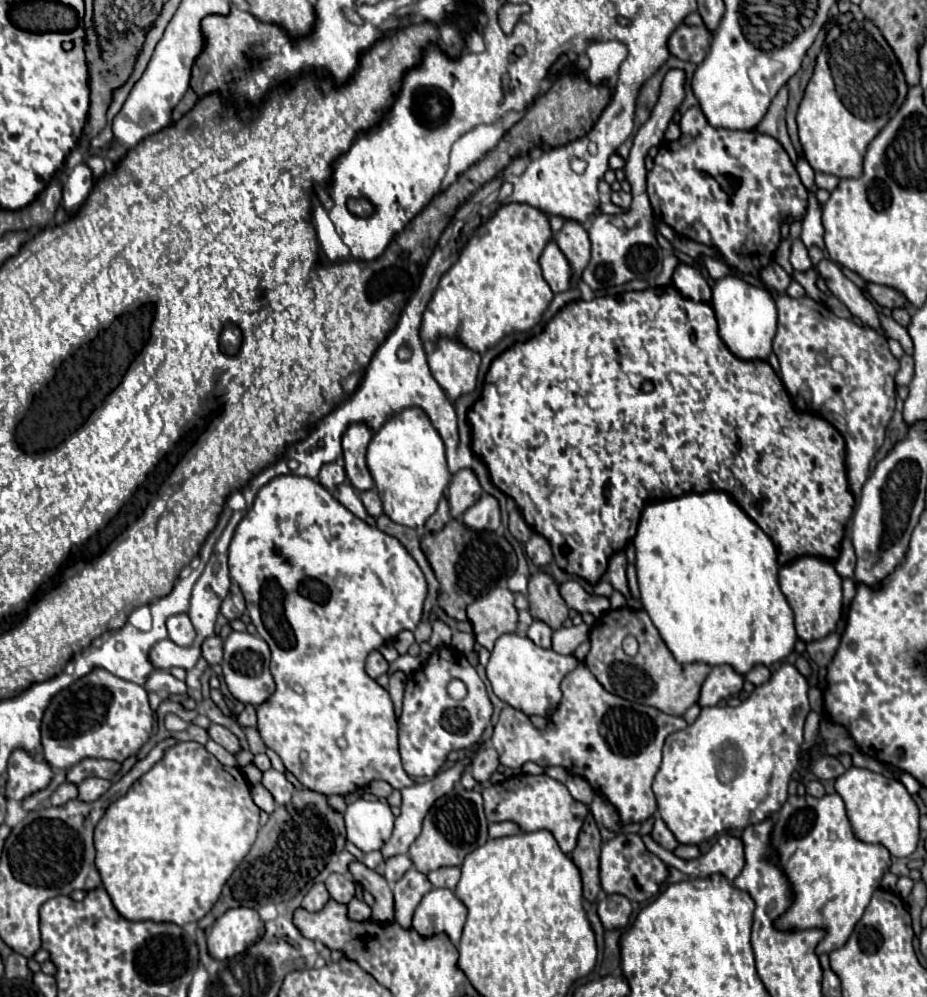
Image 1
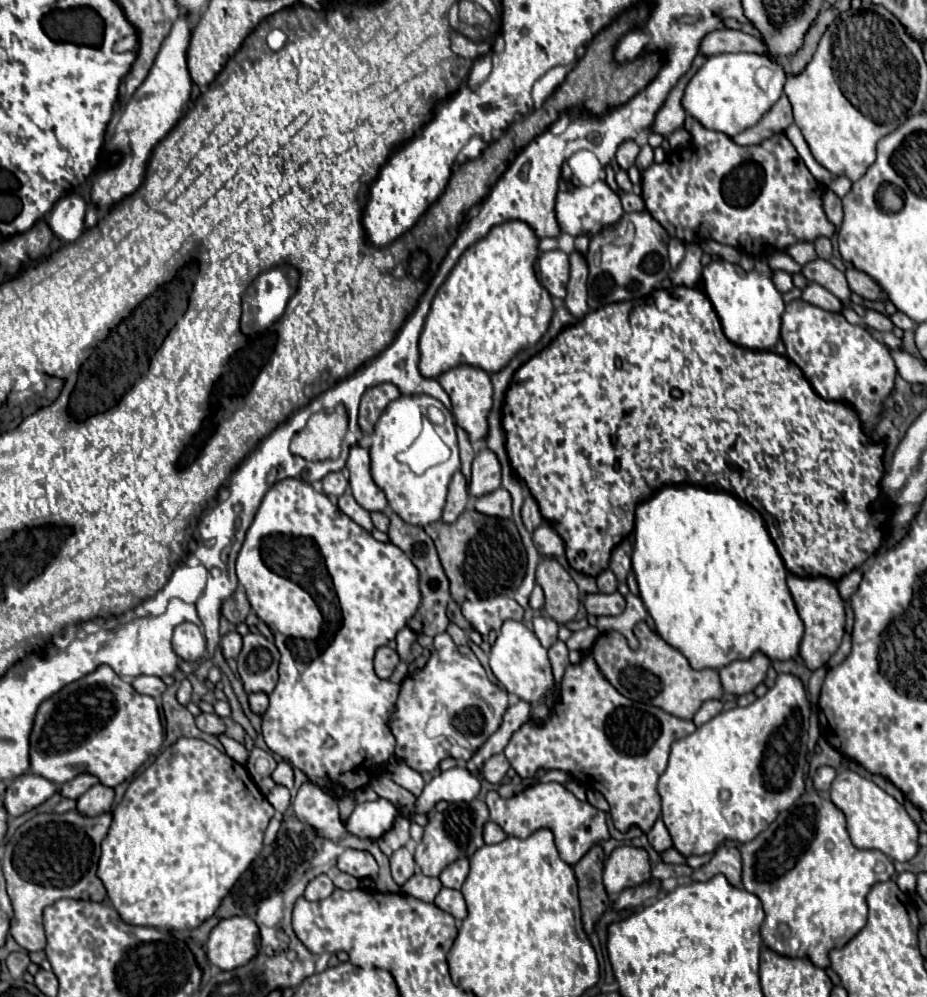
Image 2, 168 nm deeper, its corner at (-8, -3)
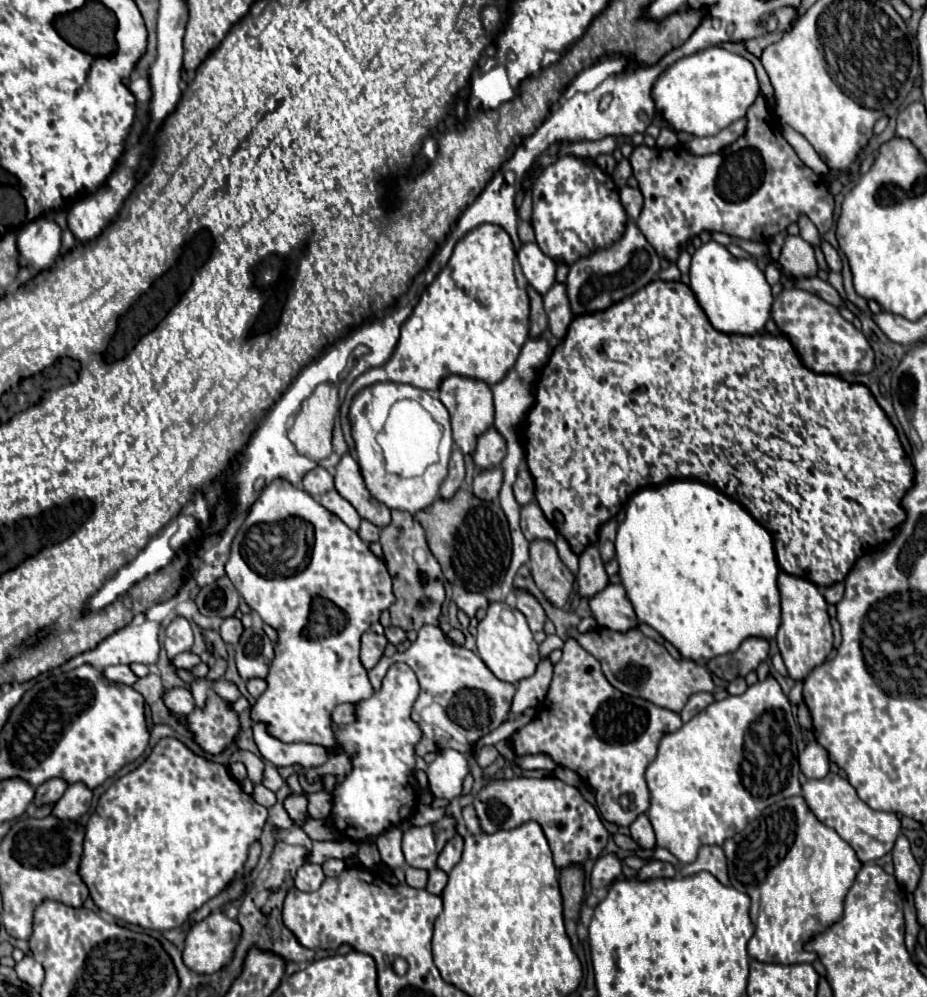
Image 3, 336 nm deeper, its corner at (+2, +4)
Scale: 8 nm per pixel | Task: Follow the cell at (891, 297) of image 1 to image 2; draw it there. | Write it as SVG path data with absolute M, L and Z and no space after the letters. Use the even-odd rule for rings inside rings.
M848 268L846 270L846 280L852 292L856 292L858 296L866 298L866 300L886 300L882 288L864 272L856 270L856 268Z

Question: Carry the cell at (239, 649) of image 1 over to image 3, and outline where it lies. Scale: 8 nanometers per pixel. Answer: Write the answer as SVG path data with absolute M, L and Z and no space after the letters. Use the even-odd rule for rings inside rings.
M262 627L244 629L240 641L234 645L234 661L244 681L266 679L270 663L274 659L274 645L262 631Z

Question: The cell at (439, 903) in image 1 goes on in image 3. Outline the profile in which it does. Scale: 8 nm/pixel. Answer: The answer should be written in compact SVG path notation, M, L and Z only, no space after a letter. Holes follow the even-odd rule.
M432 869L426 891L432 893L432 895L442 895L442 891L446 889L446 883L448 883L448 875L444 871L440 871L440 869Z

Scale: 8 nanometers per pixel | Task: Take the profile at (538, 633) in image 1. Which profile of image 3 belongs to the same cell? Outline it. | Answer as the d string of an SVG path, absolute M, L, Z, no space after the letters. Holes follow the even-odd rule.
M518 593L516 597L518 597L518 605L516 605L516 607L526 615L532 633L542 631L544 621L546 621L546 613L544 613L544 609L540 607L540 603L538 603L532 595L528 595L528 593Z

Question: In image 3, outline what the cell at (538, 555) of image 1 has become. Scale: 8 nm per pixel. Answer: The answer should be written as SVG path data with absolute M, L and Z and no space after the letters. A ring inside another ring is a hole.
M536 501L528 503L522 507L522 513L520 513L520 525L522 525L522 533L528 541L550 541L554 543L558 539L558 533L556 529L548 523L548 519L544 517L542 509L538 507Z

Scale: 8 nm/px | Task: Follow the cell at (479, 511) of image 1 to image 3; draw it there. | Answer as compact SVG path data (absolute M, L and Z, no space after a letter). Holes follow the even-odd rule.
M494 467L476 473L472 493L476 493L476 497L480 497L482 501L494 501L500 493L500 487L502 487L502 469Z

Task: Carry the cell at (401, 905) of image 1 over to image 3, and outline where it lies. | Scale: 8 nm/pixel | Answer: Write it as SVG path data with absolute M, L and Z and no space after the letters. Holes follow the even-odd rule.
M406 867L406 869L404 869L404 875L406 875L406 883L408 883L410 887L424 889L426 883L428 883L428 871L424 871L424 869Z

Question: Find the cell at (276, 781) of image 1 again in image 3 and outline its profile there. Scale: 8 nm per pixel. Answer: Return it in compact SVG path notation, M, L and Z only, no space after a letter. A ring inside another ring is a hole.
M264 723L254 725L254 741L262 753L262 757L274 767L290 767L298 765L302 769L322 767L328 759L328 751L320 745L310 743L282 743L266 733Z

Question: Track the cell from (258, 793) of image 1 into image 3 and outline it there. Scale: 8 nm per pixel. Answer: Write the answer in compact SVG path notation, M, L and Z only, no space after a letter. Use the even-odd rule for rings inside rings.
M266 763L266 769L264 769L264 779L262 779L262 785L264 787L268 787L270 791L278 791L280 787L282 787L282 783L284 783L284 779L280 777L280 773L278 773L278 769L272 765L272 763Z

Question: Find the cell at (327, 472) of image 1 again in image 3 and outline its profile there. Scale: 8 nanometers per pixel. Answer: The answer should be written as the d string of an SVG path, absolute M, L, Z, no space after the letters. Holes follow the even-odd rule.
M316 467L304 477L304 489L318 499L326 491L334 489L334 477L324 467Z

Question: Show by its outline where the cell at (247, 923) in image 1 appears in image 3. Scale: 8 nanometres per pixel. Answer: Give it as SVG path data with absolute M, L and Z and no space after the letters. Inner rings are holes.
M216 911L196 923L182 951L184 963L196 973L216 973L234 957L234 949L240 941L242 927L236 919Z

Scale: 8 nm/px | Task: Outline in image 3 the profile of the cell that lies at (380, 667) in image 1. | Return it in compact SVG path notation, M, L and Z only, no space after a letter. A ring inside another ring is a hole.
M368 631L362 635L362 651L360 651L360 661L366 669L372 669L380 657L384 655L384 649L388 645L388 639L384 635L378 635L374 631Z

